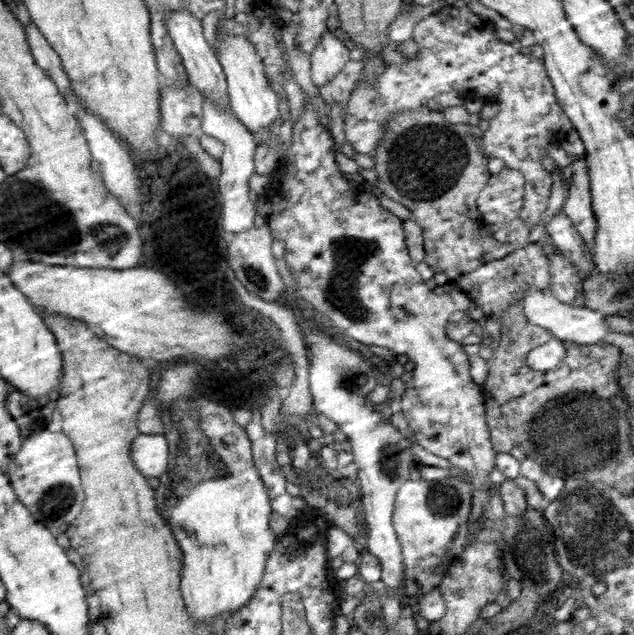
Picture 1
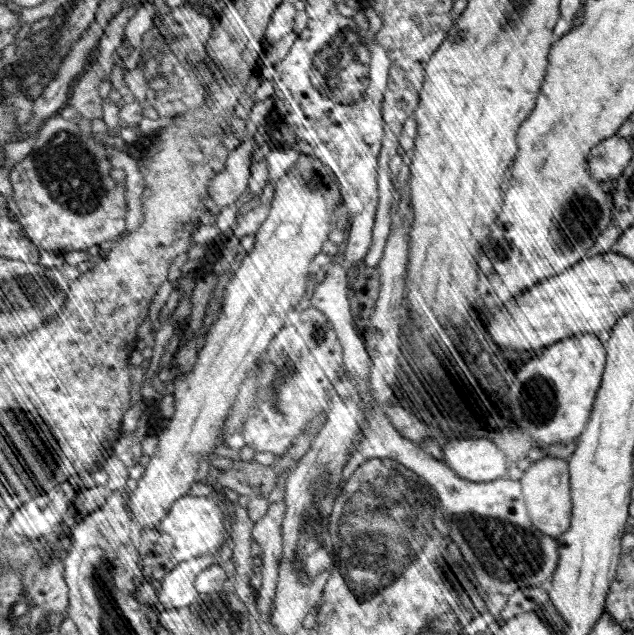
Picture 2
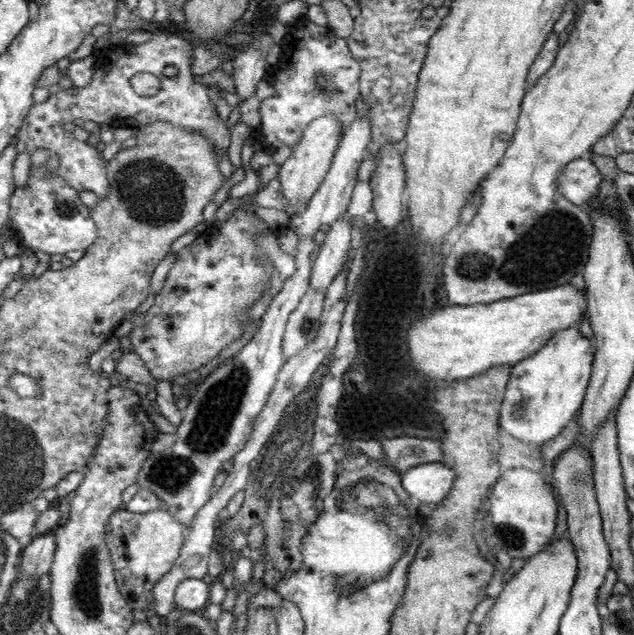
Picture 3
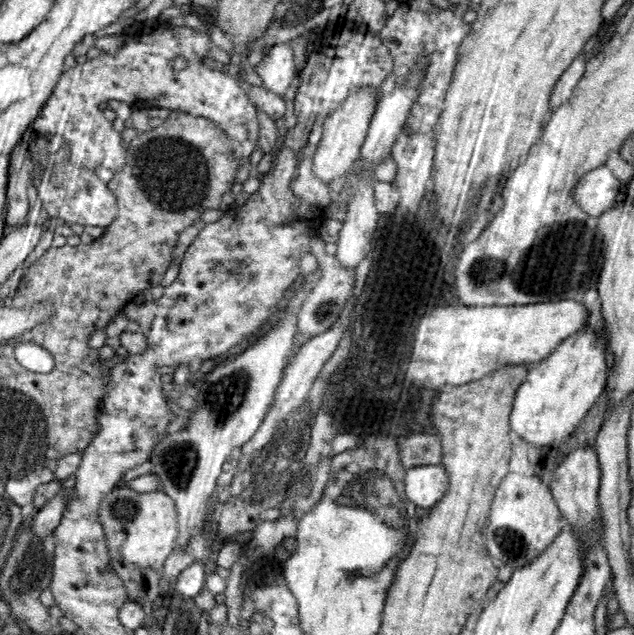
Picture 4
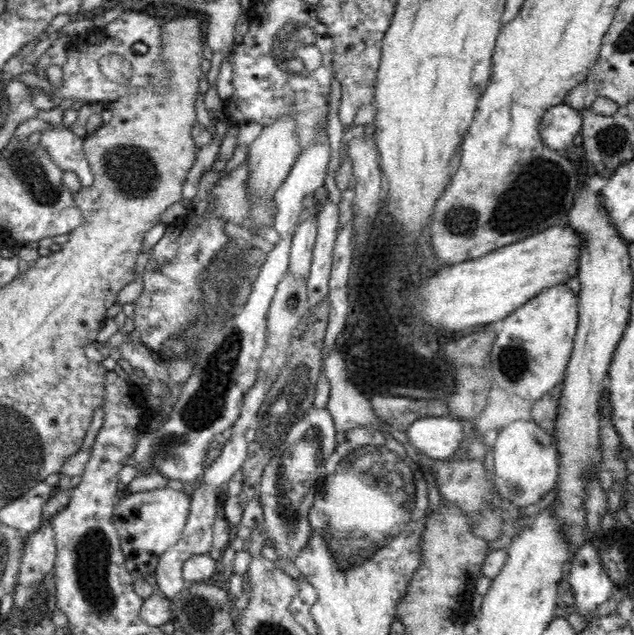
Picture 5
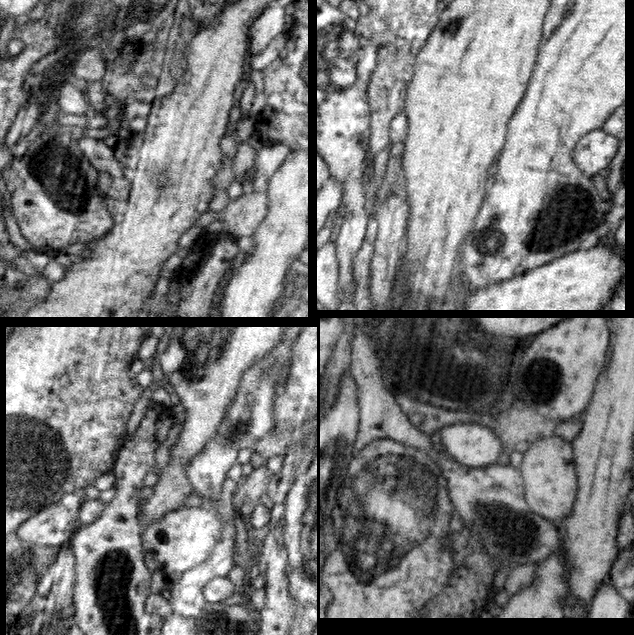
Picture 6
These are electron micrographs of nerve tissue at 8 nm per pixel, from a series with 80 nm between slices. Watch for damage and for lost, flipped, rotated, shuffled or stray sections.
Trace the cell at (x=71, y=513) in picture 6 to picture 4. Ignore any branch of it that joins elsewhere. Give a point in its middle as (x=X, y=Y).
(x=23, y=492)

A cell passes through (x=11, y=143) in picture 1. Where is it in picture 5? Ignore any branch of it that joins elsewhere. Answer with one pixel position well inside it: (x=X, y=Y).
(x=559, y=125)

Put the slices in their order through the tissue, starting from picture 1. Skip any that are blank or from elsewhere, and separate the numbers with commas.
1, 4, 3, 5, 6, 2

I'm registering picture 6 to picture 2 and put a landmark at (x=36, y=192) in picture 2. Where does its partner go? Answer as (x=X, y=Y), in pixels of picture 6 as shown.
(x=26, y=191)

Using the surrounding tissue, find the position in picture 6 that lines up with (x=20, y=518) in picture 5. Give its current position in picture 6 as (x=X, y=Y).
(x=45, y=531)

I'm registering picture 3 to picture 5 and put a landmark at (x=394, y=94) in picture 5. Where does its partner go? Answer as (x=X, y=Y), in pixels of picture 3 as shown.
(x=422, y=135)

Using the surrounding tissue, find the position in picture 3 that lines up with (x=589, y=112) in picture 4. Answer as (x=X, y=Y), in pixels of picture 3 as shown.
(x=559, y=101)

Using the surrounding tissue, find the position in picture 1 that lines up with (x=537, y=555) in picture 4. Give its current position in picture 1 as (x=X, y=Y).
(x=30, y=513)

